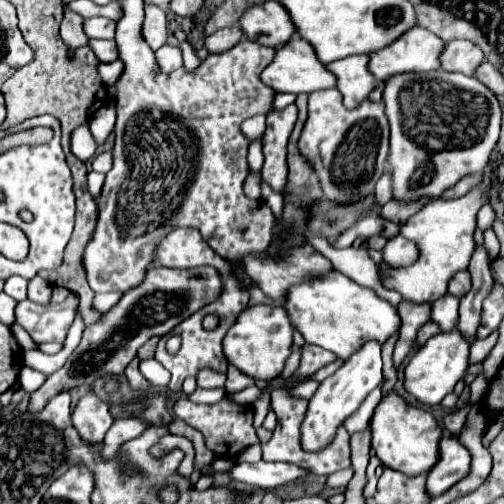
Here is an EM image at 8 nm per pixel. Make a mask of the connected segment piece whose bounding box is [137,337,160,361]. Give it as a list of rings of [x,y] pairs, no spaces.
[[[151,337],[146,344],[140,347],[140,350],[137,352],[137,357],[140,361],[144,361],[144,359],[152,359],[154,357],[158,339],[160,339],[160,337]]]

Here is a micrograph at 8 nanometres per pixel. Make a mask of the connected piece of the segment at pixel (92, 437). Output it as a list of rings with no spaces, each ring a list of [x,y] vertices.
[[[94,393],[84,395],[72,411],[72,423],[88,443],[100,443],[112,425],[110,407]]]

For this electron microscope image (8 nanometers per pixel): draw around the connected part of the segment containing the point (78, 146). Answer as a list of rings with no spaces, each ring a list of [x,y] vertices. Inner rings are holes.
[[[84,123],[82,127],[76,127],[70,135],[71,152],[80,157],[80,160],[86,162],[94,157],[97,149],[97,143],[88,129],[88,123]]]

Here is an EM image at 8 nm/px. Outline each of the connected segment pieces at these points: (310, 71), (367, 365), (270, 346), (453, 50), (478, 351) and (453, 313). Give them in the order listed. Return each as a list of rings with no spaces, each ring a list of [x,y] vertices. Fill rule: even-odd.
[[[294,35],[294,39],[290,39],[286,45],[276,49],[272,63],[262,71],[260,79],[262,79],[262,83],[266,83],[266,87],[270,87],[278,93],[314,93],[318,89],[336,87],[334,75],[316,59],[312,45],[304,39],[300,39],[298,35]]]
[[[364,343],[350,359],[346,359],[346,363],[328,379],[324,379],[318,387],[318,391],[314,393],[314,397],[308,403],[308,413],[306,419],[302,423],[302,447],[306,451],[318,451],[324,449],[336,429],[344,423],[344,419],[348,415],[352,415],[358,405],[366,399],[366,395],[378,387],[382,383],[382,357],[380,357],[382,345],[380,343]]]
[[[278,305],[246,307],[238,315],[236,323],[228,329],[228,333],[222,341],[224,355],[226,355],[230,365],[238,367],[248,377],[270,381],[270,379],[280,375],[280,371],[284,367],[284,361],[290,355],[292,333],[294,333],[294,329],[290,327],[288,315],[282,307],[278,307]]]
[[[448,41],[442,49],[440,65],[444,71],[458,71],[464,75],[474,75],[476,67],[482,63],[484,53],[470,41]]]
[[[498,331],[490,333],[486,339],[480,339],[480,341],[474,341],[472,347],[470,347],[470,363],[480,363],[486,359],[486,355],[492,351],[492,347],[496,345],[496,339],[498,339]]]
[[[446,293],[442,299],[430,303],[430,321],[434,321],[442,331],[452,331],[458,323],[458,297]]]

